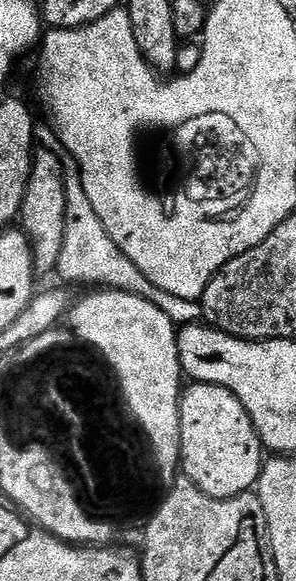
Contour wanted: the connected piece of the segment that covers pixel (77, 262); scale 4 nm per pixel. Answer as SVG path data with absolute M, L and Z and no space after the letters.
M51 126L39 130L39 142L49 147L56 153L61 161L62 180L65 183L65 233L64 242L60 249L60 257L57 258L57 265L54 268L56 274L68 283L94 283L98 287L111 290L118 290L144 298L152 302L166 317L172 320L177 326L183 327L188 324L201 322L202 305L199 300L175 297L172 293L167 293L164 289L157 289L156 285L149 281L140 273L140 269L129 261L124 253L110 237L107 231L100 224L100 219L96 211L92 208L92 203L88 201L87 194L84 193L82 178L80 177L78 163L68 153L58 135Z

